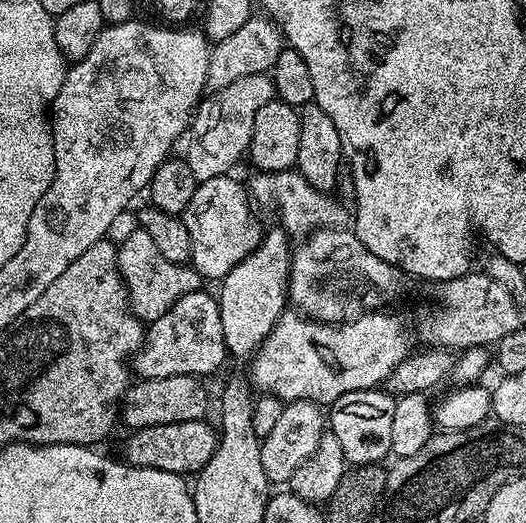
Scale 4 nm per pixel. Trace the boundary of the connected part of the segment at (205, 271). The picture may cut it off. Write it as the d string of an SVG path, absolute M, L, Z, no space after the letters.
M227 174L201 181L196 194L192 194L192 202L188 202L180 217L190 239L189 263L207 281L221 281L222 277L230 274L232 266L248 258L262 243L264 228L258 225L254 217L255 205L247 189L243 185L241 188L234 178Z

